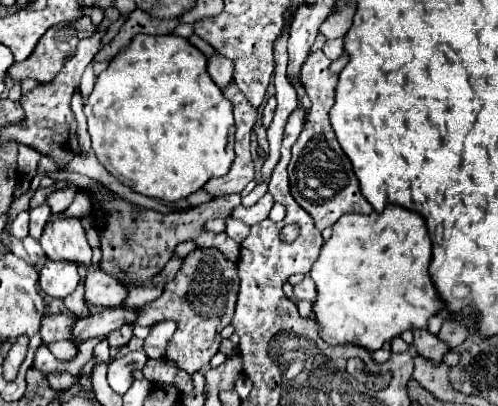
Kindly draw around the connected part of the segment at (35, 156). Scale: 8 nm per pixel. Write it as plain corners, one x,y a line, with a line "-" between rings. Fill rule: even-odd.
18,143
18,171
22,177
26,177
28,181
36,175
36,165
40,159
40,151
36,151
30,145

